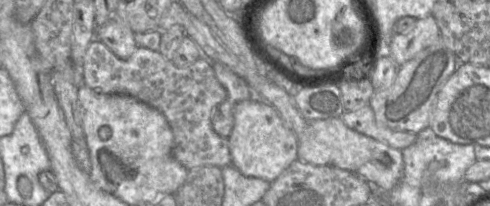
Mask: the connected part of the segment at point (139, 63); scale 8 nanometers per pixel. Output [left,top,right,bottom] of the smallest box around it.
[81,37,232,169]

